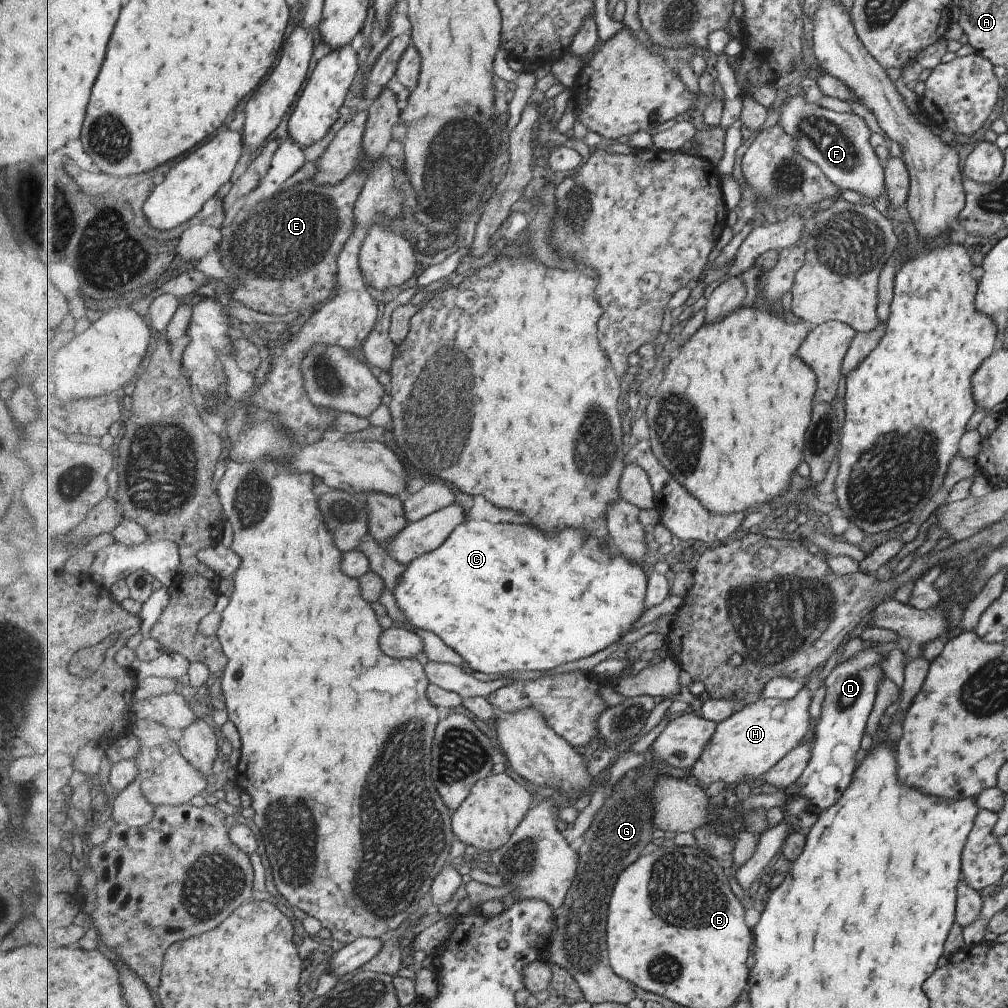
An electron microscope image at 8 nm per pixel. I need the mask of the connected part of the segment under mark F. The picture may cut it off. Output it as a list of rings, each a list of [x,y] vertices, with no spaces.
[[[806,94],[789,96],[788,102],[783,104],[780,120],[781,128],[790,136],[795,137],[795,150],[800,152],[808,161],[820,168],[820,171],[836,186],[840,191],[856,190],[860,192],[862,198],[881,199],[884,198],[885,179],[882,166],[878,163],[879,158],[875,155],[875,150],[869,144],[871,132],[866,122],[855,114],[838,114],[827,110],[814,102],[806,102]]]

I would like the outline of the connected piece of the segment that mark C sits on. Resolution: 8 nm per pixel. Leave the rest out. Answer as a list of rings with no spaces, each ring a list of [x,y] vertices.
[[[470,520],[467,521],[465,524],[462,524],[451,536],[448,538],[448,541],[437,550],[430,552],[429,554],[420,556],[417,560],[414,560],[407,568],[407,572],[400,577],[400,581],[395,589],[395,598],[396,603],[399,608],[404,612],[404,615],[409,619],[409,622],[416,627],[417,630],[423,629],[432,633],[435,633],[437,636],[440,636],[442,640],[448,644],[451,648],[454,648],[459,654],[464,656],[464,659],[469,663],[469,665],[474,669],[474,672],[477,672],[479,675],[487,675],[487,676],[496,676],[498,674],[506,675],[507,673],[512,672],[544,672],[545,670],[552,670],[553,668],[559,668],[563,665],[566,665],[568,662],[574,662],[583,658],[587,658],[590,656],[594,656],[594,654],[598,654],[598,652],[602,652],[606,650],[609,646],[612,646],[615,642],[618,642],[620,638],[626,635],[630,628],[634,626],[634,622],[638,622],[642,616],[644,616],[644,612],[647,611],[646,606],[644,606],[644,602],[646,602],[646,592],[648,592],[648,582],[649,577],[646,574],[646,570],[640,567],[637,563],[633,562],[633,559],[630,559],[628,555],[625,554],[624,551],[620,551],[617,546],[613,544],[610,548],[613,550],[612,553],[606,551],[606,562],[602,564],[602,558],[598,560],[598,558],[594,558],[594,552],[590,552],[590,550],[596,550],[598,548],[598,544],[586,544],[586,534],[582,534],[582,532],[578,532],[578,530],[566,530],[564,534],[560,534],[560,536],[556,536],[556,538],[548,538],[542,530],[534,530],[532,526],[526,526],[526,524],[492,524],[492,522],[486,522],[480,520]]]

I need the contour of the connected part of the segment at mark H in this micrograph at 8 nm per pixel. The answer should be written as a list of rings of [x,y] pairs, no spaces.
[[[805,687],[794,699],[762,698],[740,708],[732,718],[720,723],[720,727],[706,753],[694,766],[692,774],[704,784],[724,780],[737,786],[740,782],[768,775],[792,750],[799,748],[811,730],[809,708],[812,694]]]

